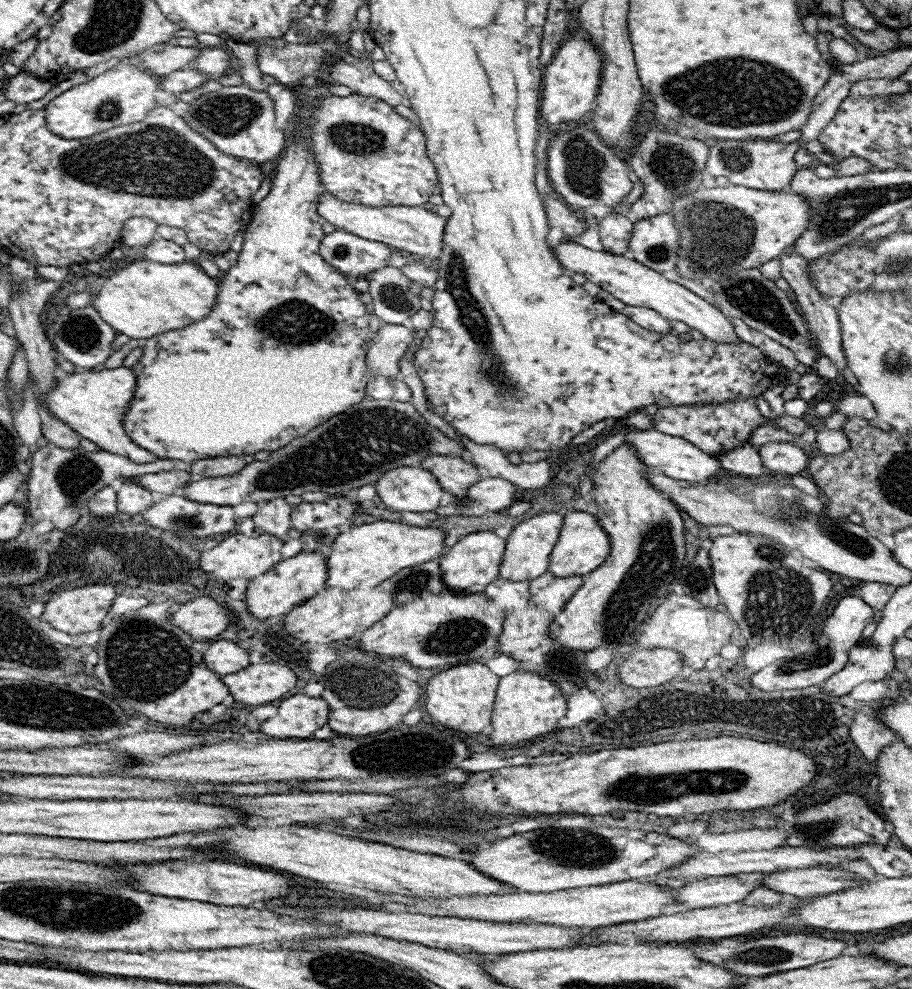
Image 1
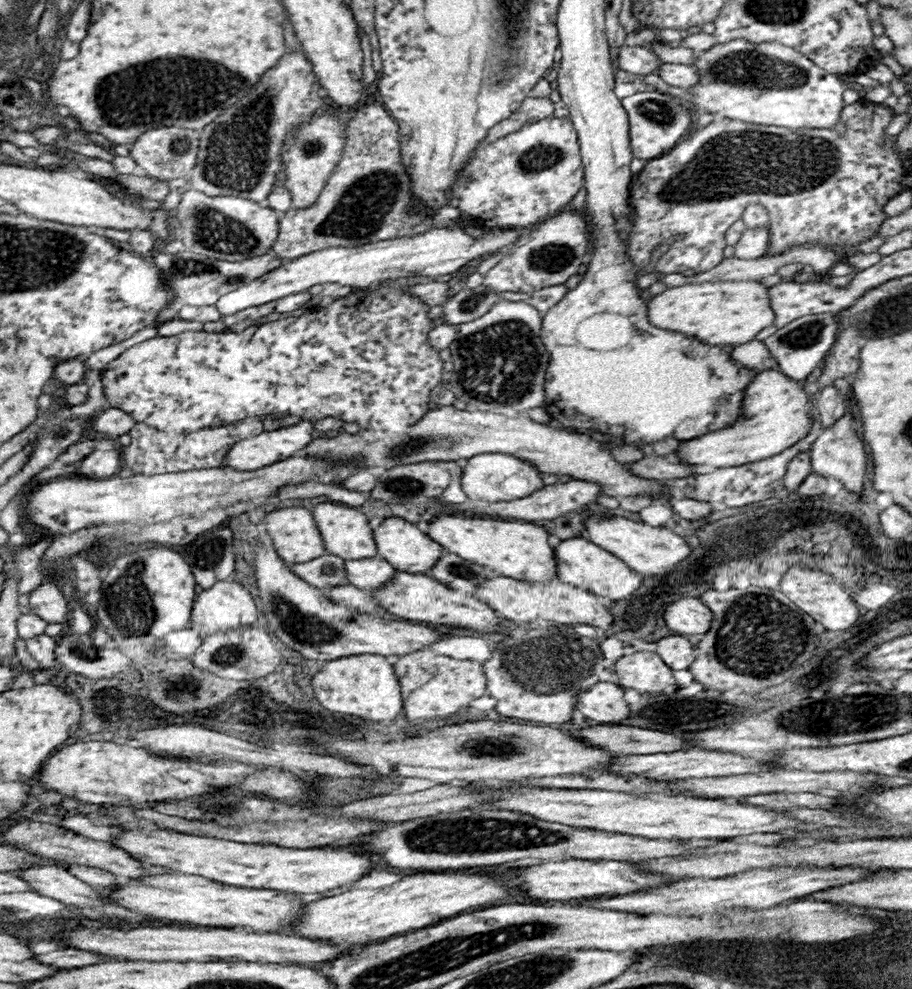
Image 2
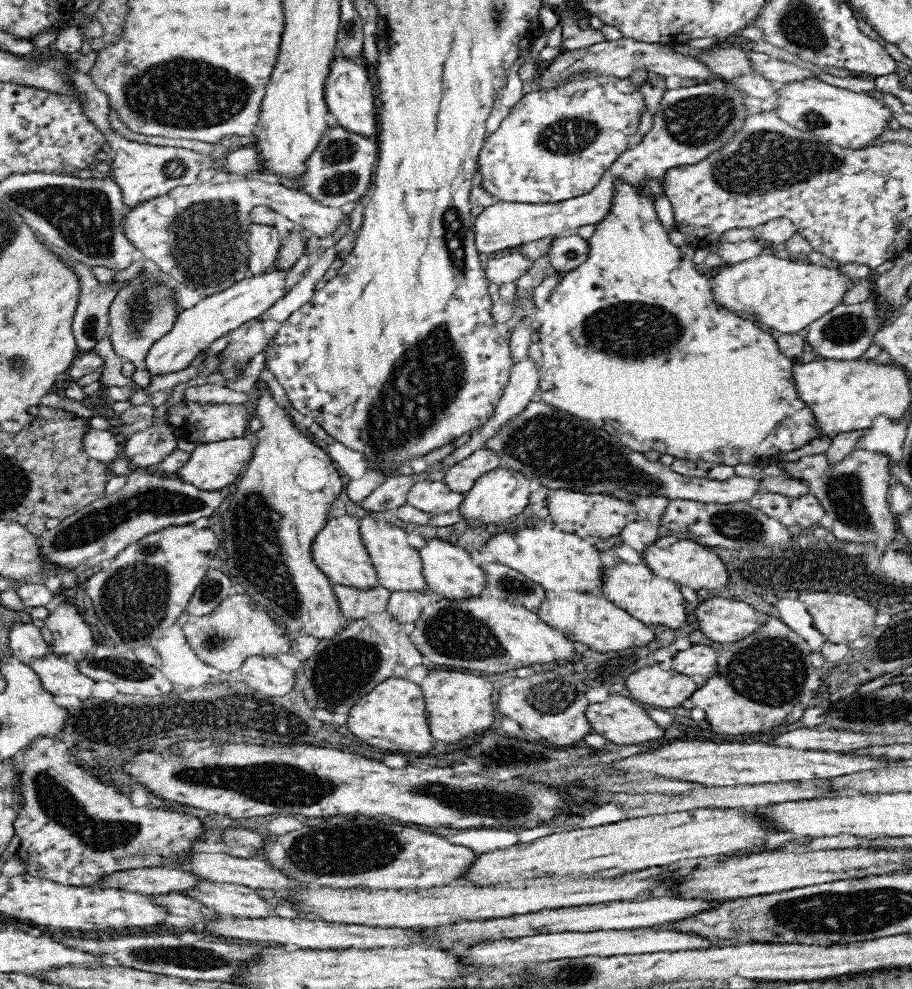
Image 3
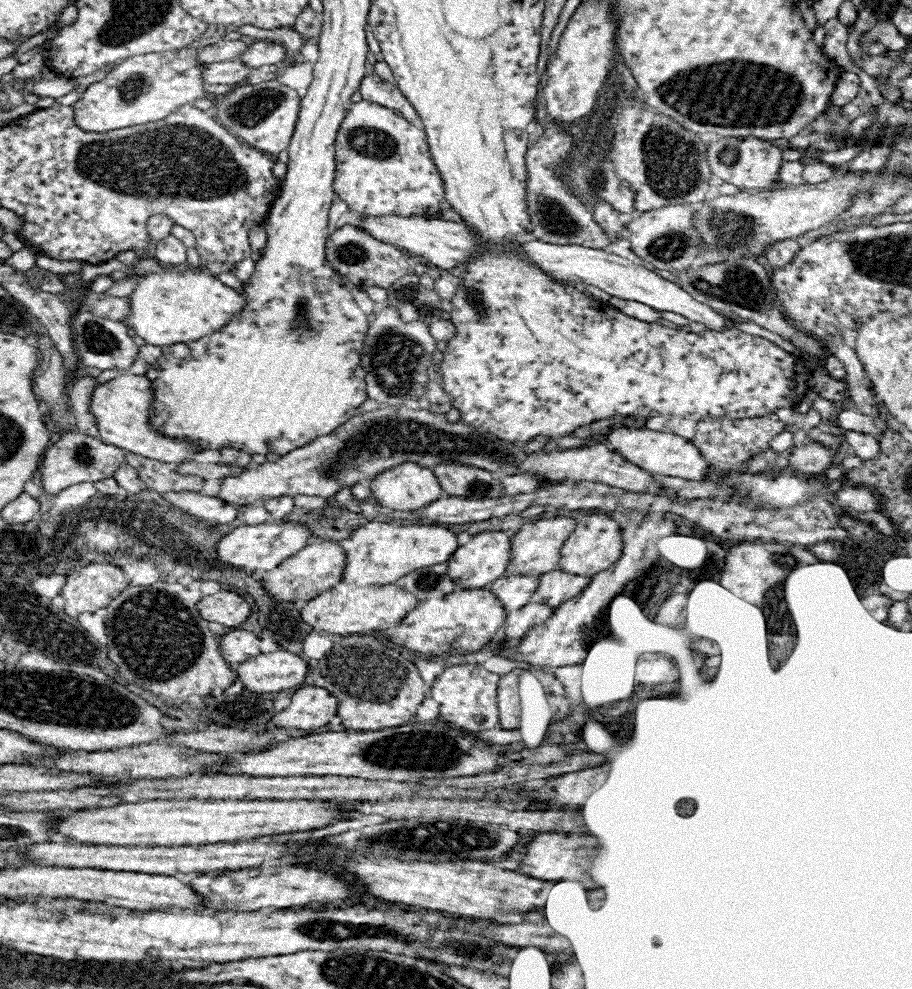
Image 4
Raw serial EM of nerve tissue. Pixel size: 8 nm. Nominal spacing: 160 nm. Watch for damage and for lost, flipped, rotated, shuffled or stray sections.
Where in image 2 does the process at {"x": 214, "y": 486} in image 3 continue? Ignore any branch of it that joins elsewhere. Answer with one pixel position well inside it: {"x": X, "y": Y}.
{"x": 268, "y": 448}

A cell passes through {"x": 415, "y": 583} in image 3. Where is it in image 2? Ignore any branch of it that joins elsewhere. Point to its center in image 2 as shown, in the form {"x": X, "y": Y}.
{"x": 345, "y": 533}

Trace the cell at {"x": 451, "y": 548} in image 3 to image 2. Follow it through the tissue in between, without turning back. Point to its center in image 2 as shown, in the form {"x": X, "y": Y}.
{"x": 402, "y": 546}

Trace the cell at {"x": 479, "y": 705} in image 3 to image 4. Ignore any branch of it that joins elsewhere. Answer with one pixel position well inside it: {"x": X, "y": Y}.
{"x": 467, "y": 694}

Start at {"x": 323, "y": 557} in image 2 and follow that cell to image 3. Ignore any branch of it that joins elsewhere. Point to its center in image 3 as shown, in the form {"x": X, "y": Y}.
{"x": 353, "y": 604}

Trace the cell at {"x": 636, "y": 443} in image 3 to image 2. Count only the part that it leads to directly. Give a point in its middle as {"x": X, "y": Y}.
{"x": 612, "y": 378}

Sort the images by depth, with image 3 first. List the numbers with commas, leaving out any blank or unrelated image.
3, 1, 4, 2

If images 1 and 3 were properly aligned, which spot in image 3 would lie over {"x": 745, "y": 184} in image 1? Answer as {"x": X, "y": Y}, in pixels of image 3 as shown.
{"x": 166, "y": 184}

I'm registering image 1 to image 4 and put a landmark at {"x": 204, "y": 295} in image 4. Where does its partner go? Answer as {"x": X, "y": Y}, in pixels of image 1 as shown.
{"x": 199, "y": 292}

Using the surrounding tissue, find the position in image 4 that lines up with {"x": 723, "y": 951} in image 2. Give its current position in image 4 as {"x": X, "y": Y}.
{"x": 186, "y": 964}

